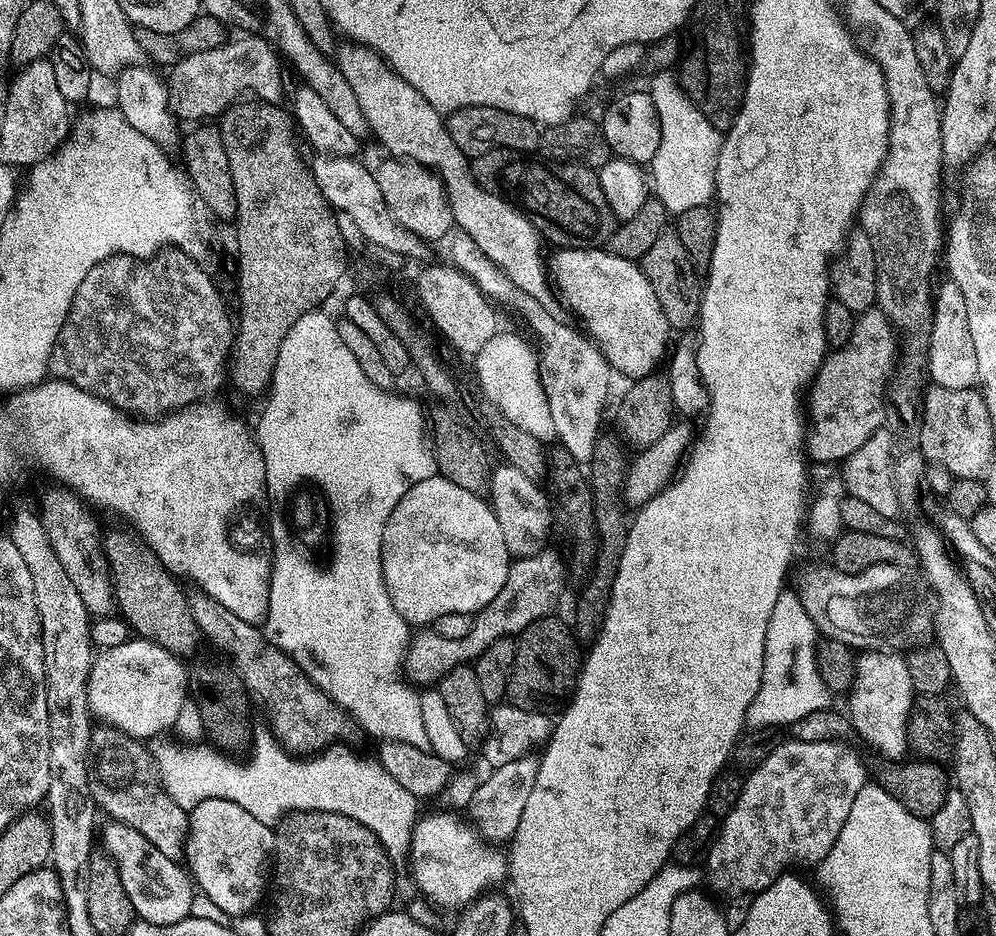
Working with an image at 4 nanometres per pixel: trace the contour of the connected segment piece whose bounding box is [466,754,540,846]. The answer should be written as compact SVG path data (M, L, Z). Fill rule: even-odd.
M529 754L514 762L495 765L492 773L479 781L466 812L468 816L472 815L471 823L485 841L496 846L500 846L503 840L504 843L511 841L518 830L518 822L522 822L522 810L530 798L530 790L534 790L534 778L538 778L539 769L539 759Z

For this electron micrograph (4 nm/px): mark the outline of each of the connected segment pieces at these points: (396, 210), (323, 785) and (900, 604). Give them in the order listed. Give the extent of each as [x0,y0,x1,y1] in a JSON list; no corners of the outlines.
[[375,158,454,241],[158,730,418,861],[794,562,934,650]]

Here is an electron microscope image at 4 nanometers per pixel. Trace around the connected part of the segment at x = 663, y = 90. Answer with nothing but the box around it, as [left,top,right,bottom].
[650,74,722,214]

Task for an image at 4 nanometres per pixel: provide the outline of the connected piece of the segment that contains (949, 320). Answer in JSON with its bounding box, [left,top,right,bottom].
[926,279,978,390]

